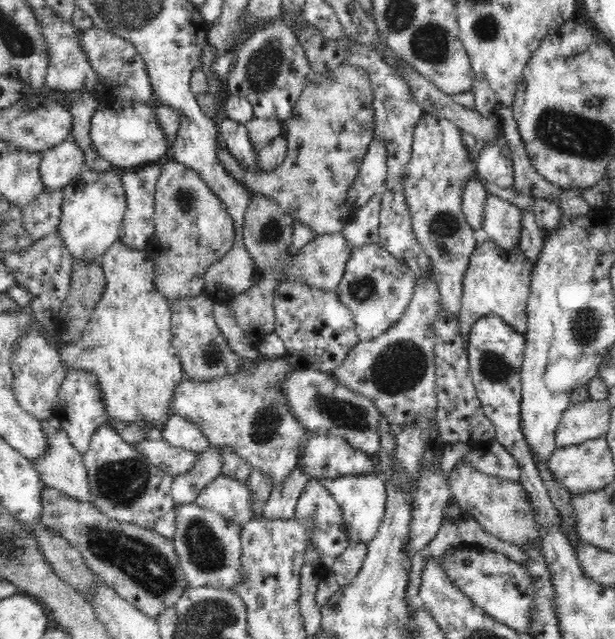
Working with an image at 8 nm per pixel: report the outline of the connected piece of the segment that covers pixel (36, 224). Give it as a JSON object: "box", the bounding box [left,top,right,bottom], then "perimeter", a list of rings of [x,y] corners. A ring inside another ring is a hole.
{"box":[21,189,63,240],"perimeter":[[[63,189],[42,191],[34,201],[21,207],[22,226],[32,240],[40,240],[57,232],[62,214]]]}

